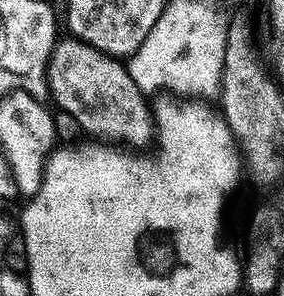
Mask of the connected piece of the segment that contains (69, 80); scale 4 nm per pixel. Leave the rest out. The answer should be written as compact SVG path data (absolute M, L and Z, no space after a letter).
M73 39L59 40L55 44L54 51L50 55L50 63L46 70L46 80L48 82L49 92L54 93L55 106L58 109L68 111L68 115L72 115L72 119L76 119L76 123L80 123L83 134L89 135L94 139L105 139L110 143L121 142L123 146L134 147L130 145L146 145L151 144L152 138L155 136L156 129L152 124L152 109L148 104L147 98L136 87L136 83L129 75L123 76L122 81L122 105L118 105L118 65L119 62L115 58L103 56L102 69L97 69L96 66L90 65L86 69L87 81L82 78L82 69L78 65L70 66L70 60L73 57L78 57L84 52L82 42Z

